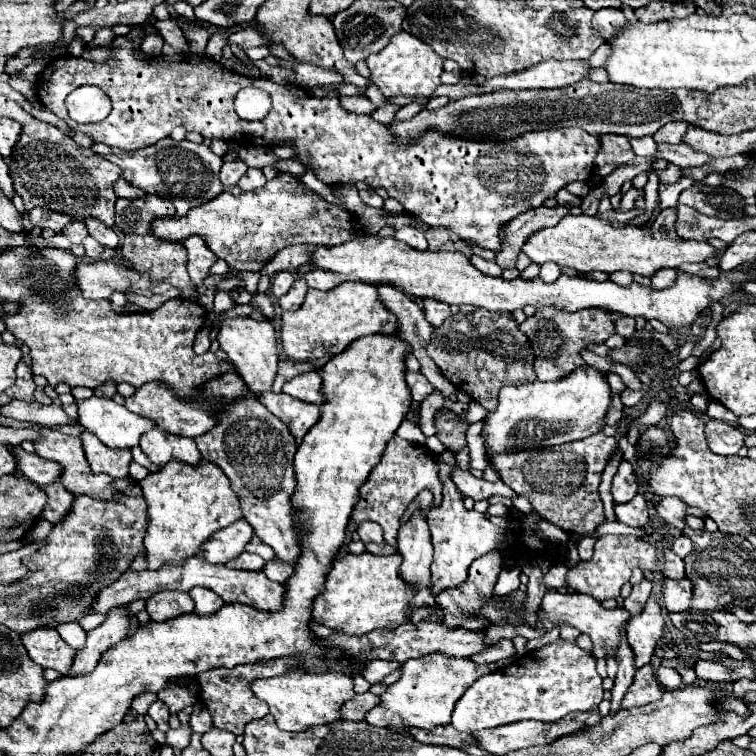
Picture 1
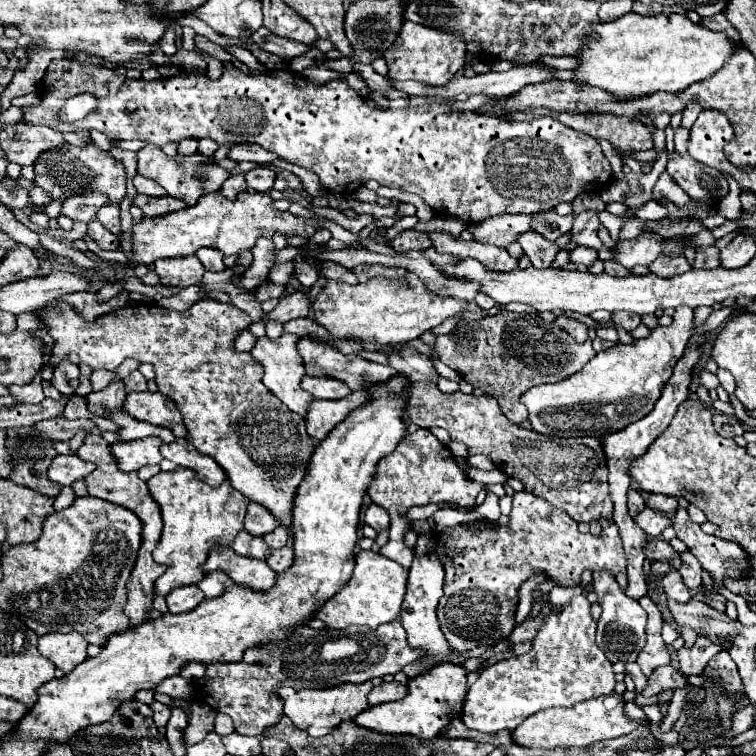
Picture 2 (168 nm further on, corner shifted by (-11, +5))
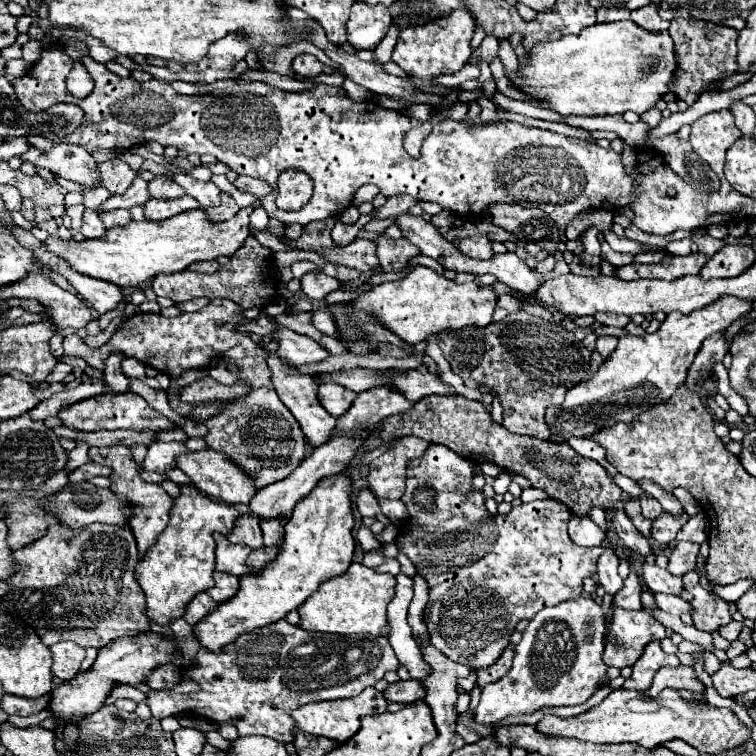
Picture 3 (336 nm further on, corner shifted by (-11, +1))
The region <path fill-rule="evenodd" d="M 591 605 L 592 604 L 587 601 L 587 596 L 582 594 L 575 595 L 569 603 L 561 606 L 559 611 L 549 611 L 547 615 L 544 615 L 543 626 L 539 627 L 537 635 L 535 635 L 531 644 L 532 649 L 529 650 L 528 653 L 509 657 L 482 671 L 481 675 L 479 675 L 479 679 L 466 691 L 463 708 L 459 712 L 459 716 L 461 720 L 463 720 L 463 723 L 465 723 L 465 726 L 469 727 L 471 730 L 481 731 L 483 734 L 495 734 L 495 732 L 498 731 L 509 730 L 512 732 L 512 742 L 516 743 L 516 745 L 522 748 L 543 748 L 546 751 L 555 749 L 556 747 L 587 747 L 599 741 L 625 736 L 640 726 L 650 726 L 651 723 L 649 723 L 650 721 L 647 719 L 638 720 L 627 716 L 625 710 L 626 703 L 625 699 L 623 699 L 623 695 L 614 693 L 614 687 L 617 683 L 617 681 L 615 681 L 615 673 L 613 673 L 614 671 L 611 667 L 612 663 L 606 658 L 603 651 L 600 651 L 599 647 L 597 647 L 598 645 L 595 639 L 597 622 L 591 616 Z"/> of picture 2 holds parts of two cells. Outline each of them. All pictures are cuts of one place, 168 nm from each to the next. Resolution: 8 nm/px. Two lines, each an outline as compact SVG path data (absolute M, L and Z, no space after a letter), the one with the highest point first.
M575 595L569 603L561 606L559 611L549 611L544 615L543 626L539 627L528 653L509 657L491 665L479 675L479 679L466 691L463 708L459 716L465 726L483 734L495 734L502 730L513 731L524 719L538 711L553 707L574 707L587 699L598 698L614 693L615 673L612 663L599 650L596 642L597 622L591 616L591 603L585 595Z
M610 693L598 698L587 699L574 707L553 707L538 711L523 720L512 731L512 742L525 748L543 748L552 750L556 747L587 747L599 741L625 736L640 726L650 726L649 720L632 719L626 715L623 695Z

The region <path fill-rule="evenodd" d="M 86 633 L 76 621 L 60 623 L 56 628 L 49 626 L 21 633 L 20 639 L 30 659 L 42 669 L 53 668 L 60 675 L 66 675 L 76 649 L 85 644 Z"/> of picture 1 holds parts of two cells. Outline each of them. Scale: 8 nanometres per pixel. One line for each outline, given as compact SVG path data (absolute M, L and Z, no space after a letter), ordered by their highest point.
M78 621L60 623L55 629L71 648L83 648L87 632L81 628Z
M42 627L21 633L20 639L30 659L42 669L53 668L60 675L69 671L76 649L71 648L55 628Z

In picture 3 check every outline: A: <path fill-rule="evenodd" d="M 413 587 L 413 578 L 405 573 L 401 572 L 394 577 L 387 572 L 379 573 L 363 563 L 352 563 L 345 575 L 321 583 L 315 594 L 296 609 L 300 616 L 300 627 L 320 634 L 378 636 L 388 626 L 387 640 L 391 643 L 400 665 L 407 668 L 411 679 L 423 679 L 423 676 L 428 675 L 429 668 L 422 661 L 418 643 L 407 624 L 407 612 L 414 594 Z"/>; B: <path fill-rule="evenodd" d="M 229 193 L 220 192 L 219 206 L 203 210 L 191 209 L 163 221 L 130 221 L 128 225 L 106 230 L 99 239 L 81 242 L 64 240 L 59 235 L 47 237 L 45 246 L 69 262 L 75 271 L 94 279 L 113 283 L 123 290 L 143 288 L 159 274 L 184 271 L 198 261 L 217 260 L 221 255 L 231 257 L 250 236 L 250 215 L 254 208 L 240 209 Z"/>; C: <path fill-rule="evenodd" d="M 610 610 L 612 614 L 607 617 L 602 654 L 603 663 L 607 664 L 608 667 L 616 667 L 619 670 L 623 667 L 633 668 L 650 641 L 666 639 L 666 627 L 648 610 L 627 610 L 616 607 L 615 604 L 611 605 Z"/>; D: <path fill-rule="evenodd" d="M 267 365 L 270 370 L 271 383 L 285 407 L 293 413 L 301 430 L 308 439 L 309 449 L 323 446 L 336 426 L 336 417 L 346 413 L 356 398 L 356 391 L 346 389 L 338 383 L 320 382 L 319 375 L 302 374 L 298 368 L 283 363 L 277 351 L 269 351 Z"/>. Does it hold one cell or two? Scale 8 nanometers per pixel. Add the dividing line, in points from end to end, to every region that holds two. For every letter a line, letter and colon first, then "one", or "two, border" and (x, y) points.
A: two, border (396, 577), (394, 597), (386, 606), (387, 625)
B: two, border (239, 208), (231, 218), (223, 221), (211, 220), (206, 215), (206, 210)
C: one
D: two, border (320, 382), (316, 392), (317, 400), (328, 414), (332, 414), (335, 417)

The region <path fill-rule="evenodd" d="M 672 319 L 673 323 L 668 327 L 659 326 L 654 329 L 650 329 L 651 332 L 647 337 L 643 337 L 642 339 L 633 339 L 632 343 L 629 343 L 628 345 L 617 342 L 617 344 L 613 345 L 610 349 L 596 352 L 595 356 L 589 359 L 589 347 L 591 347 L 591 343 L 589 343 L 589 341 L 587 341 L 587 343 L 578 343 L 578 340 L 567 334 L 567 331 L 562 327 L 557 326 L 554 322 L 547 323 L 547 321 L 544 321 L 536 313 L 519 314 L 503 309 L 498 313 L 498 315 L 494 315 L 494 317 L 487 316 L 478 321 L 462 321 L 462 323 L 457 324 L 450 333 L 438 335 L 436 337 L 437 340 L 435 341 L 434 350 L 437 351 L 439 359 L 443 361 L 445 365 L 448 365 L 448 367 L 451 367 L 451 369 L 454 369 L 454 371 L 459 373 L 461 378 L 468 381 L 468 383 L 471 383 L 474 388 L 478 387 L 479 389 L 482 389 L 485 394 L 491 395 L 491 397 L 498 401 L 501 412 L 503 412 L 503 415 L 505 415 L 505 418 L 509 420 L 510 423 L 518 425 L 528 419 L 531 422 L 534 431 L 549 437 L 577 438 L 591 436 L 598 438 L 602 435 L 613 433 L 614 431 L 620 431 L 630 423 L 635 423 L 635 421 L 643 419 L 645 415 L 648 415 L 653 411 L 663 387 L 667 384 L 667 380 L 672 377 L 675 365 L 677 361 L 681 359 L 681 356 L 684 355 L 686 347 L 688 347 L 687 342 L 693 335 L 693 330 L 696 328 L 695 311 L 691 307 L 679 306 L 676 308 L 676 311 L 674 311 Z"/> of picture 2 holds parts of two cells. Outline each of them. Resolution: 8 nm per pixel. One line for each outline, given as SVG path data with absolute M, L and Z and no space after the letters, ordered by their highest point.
M679 306L672 315L671 325L655 327L647 337L633 339L628 345L619 343L610 349L596 352L595 356L583 366L583 369L570 375L563 381L542 384L532 387L520 398L520 402L528 409L528 420L533 430L542 435L560 438L600 437L620 431L639 421L653 411L667 380L672 377L675 365L684 355L687 342L693 335L695 325L695 311L691 307Z
M503 309L494 317L484 317L478 321L457 324L450 333L438 335L434 350L445 365L454 369L460 377L474 388L482 389L485 394L491 395L498 401L501 412L510 423L518 425L528 419L528 409L520 402L521 396L537 385L551 384L567 379L570 375L578 373L586 366L589 359L591 343L581 342L567 334L562 327L554 322L544 321L536 313L516 313Z

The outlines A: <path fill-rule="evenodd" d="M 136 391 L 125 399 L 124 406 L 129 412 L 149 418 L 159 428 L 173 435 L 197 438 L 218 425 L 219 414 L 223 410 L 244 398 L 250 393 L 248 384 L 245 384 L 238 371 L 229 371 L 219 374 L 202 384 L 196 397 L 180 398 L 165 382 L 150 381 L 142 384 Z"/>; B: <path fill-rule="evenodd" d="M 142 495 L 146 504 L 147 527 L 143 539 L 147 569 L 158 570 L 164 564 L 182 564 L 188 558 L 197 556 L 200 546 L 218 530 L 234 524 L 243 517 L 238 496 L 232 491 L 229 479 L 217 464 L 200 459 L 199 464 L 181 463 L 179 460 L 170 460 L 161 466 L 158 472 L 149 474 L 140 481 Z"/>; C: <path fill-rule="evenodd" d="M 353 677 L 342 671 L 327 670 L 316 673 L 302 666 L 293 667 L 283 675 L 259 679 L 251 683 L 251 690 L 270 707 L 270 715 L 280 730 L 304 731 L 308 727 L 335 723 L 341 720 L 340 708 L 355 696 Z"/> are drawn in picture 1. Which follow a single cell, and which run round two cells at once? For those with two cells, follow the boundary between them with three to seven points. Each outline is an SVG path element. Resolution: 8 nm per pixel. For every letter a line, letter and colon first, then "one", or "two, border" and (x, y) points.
A: one
B: one
C: one

